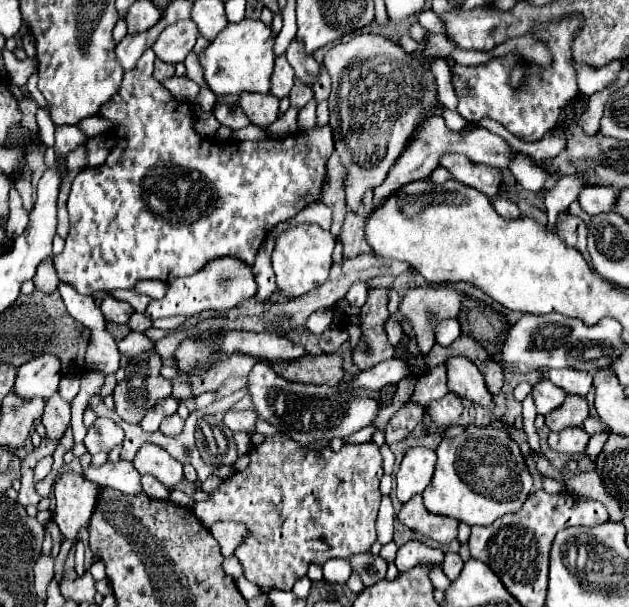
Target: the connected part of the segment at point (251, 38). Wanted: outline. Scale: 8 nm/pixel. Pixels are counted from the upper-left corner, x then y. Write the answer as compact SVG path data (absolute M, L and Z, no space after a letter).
M242 19L222 29L214 41L198 55L204 69L204 81L214 95L238 95L238 93L268 93L270 75L274 69L274 37L272 27L266 27L256 19Z

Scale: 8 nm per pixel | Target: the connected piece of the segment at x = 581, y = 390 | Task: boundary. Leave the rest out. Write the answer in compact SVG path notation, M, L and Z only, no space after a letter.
M558 369L558 371L548 371L548 379L564 389L570 395L580 395L584 397L590 387L592 387L592 375L586 371L570 371L570 369Z

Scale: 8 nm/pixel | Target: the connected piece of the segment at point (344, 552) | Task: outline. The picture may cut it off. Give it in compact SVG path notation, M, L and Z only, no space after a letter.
M278 433L278 435L266 437L260 445L254 445L248 455L250 455L250 463L248 463L248 467L244 471L238 471L238 473L230 475L228 479L222 479L222 483L218 485L218 489L212 491L206 501L194 503L194 515L206 527L214 525L216 521L236 521L236 523L242 523L248 529L248 535L244 537L244 541L234 551L234 557L240 561L246 579L252 581L256 587L260 587L260 591L270 591L270 589L292 591L294 583L298 579L306 577L308 567L312 563L316 563L316 565L322 567L332 557L350 557L350 555L356 555L356 553L366 553L366 549L370 549L370 545L376 541L374 523L376 523L378 505L380 505L380 499L382 499L380 489L378 489L378 483L380 483L380 477L382 477L382 453L380 453L380 449L378 449L376 443L368 441L368 443L358 443L358 445L342 445L340 451L332 451L332 447L322 447L320 451L314 451L314 449L298 445L296 441L288 439L284 433Z

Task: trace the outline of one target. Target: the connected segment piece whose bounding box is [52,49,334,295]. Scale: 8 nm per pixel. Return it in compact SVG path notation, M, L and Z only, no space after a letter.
M148 49L138 59L134 69L124 73L124 81L120 85L120 91L100 111L102 117L106 117L106 119L116 123L116 131L114 131L116 145L114 145L112 153L106 157L106 163L102 163L98 167L92 167L92 169L84 169L74 179L74 183L72 183L72 191L70 191L70 199L68 199L70 233L66 237L64 251L60 255L54 255L52 263L56 267L56 273L58 273L60 281L72 285L80 295L92 295L96 291L110 291L110 289L132 289L136 285L136 281L142 281L142 279L160 279L160 281L168 283L170 279L186 277L186 275L196 273L198 269L202 269L202 265L208 259L222 257L222 255L234 255L234 257L254 265L254 257L256 257L262 241L266 239L266 235L278 223L292 219L304 207L308 207L312 203L318 203L322 199L322 187L324 187L326 175L328 175L328 157L334 151L334 129L330 125L322 125L322 127L314 125L308 131L300 131L300 133L284 137L284 139L268 137L264 141L240 141L240 143L232 143L232 145L212 145L212 143L206 143L194 131L194 109L192 109L192 105L176 101L162 87L162 83L154 79L152 65L154 65L154 51Z

